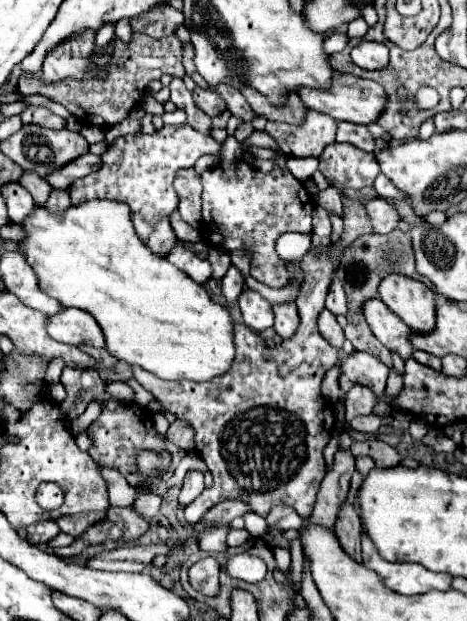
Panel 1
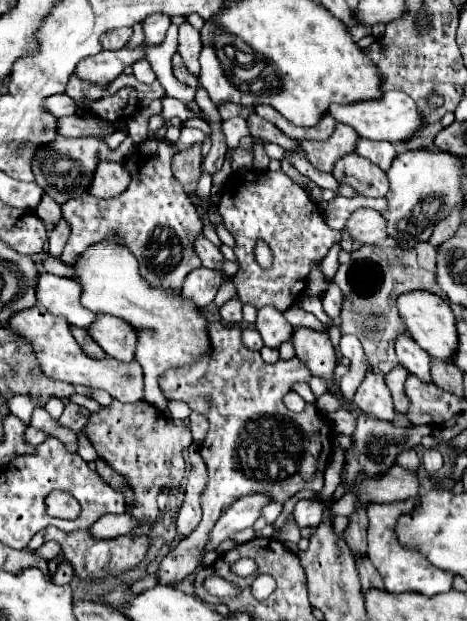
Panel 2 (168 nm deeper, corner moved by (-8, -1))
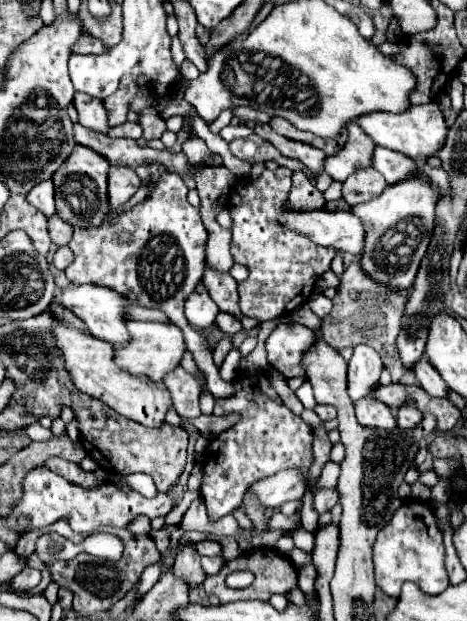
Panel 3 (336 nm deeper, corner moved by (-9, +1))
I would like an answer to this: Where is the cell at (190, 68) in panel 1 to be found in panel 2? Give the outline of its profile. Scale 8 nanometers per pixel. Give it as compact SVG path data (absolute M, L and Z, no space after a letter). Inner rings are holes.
M181 24L179 26L179 54L183 56L183 62L187 66L187 70L197 76L199 74L199 52L201 52L203 44L201 44L201 36L199 32L189 24Z

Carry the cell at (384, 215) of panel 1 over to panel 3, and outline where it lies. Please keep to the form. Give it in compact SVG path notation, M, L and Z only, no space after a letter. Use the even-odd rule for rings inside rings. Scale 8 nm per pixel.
M288 212L280 216L280 224L310 236L316 244L332 246L342 252L352 252L356 256L362 254L366 230L362 228L362 220L358 220L358 216L354 216L352 212Z

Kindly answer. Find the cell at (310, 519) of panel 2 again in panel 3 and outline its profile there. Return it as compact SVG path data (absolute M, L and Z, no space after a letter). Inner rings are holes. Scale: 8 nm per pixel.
M324 488L324 490L318 490L314 494L314 508L316 508L318 514L328 512L336 502L338 502L338 492L336 490L326 490Z

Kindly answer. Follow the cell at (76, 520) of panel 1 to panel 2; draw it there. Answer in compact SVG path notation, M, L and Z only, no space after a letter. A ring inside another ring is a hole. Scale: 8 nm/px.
M123 512L123 514L107 514L105 518L99 518L97 524L93 524L89 528L89 532L95 536L95 538L117 538L117 536L123 536L123 534L129 534L131 530L135 530L139 524L137 524L137 518L133 518L131 514Z

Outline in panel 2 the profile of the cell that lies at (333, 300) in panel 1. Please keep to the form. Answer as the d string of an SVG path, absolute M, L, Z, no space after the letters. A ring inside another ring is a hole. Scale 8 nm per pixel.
M335 282L329 284L329 290L327 290L325 296L321 298L321 302L323 302L323 310L325 310L325 314L327 314L329 318L337 318L337 316L339 316L343 298L341 298L341 290L337 290L337 284L335 284Z

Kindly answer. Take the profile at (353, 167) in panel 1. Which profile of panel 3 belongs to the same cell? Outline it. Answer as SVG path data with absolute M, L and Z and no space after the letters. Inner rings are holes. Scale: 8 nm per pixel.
M360 168L360 172L354 172L354 176L348 176L342 184L342 198L348 204L360 204L370 202L386 188L384 176L374 168Z

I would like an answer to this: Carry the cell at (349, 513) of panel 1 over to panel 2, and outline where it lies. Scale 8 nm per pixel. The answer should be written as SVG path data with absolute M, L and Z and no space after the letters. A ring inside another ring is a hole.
M361 558L361 562L357 562L357 570L359 570L359 578L361 578L361 592L365 592L369 588L385 590L383 578L377 574L377 570L371 566L371 562L367 558Z

